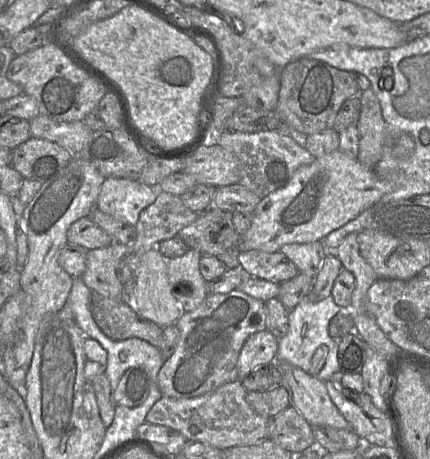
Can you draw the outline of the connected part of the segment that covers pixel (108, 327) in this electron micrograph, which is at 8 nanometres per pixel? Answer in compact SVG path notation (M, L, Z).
M93 293L90 309L96 324L110 339L139 338L161 347L163 328L139 316L124 299L111 299Z

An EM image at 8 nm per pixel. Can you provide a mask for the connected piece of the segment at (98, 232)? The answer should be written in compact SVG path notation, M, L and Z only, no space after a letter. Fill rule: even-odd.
M89 216L78 219L69 227L67 240L69 244L89 250L104 248L113 243L112 237L95 224Z

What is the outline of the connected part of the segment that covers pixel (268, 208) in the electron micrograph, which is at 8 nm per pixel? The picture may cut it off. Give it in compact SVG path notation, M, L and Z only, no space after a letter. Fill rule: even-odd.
M339 149L315 158L311 164L298 168L284 187L261 199L252 213L250 228L240 236L240 251L261 250L272 253L279 251L285 244L322 241L330 232L379 203L389 192L391 184L379 178L374 169L363 166L358 158L352 158Z

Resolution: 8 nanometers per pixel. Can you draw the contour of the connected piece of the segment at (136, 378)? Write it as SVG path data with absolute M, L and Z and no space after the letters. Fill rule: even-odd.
M132 367L121 377L117 389L113 392L115 405L127 407L141 405L148 396L152 380L148 371L142 367Z

